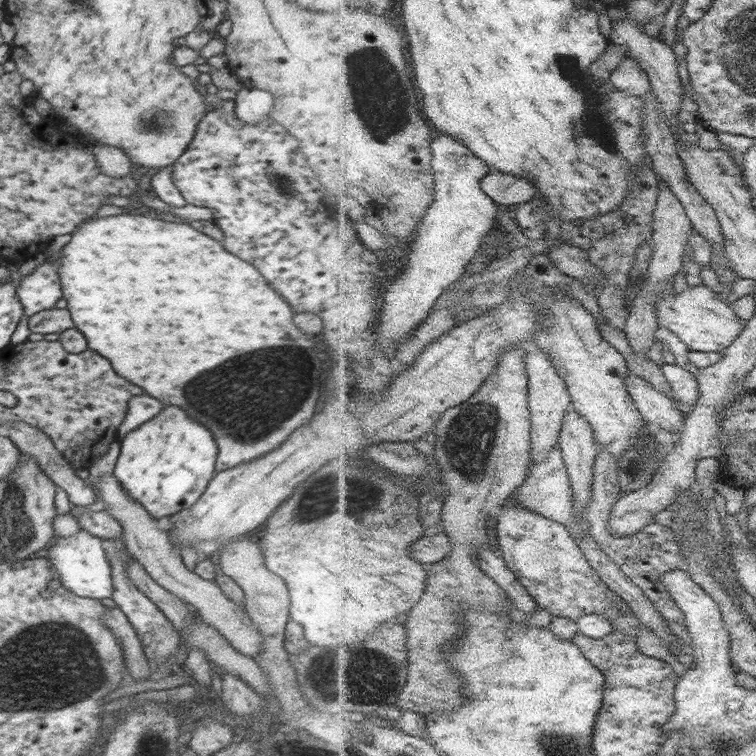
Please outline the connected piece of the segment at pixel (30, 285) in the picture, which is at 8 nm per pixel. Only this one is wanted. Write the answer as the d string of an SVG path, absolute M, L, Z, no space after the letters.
M54 255L22 277L16 292L23 314L31 317L41 310L56 308L56 302L62 298L58 267L57 255Z

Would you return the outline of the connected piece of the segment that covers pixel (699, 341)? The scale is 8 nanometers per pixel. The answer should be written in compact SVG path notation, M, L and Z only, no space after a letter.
M705 283L699 287L688 287L678 295L671 288L663 294L657 307L660 325L678 335L689 350L722 353L731 348L749 325L749 320L742 318L732 304L726 304L725 298Z

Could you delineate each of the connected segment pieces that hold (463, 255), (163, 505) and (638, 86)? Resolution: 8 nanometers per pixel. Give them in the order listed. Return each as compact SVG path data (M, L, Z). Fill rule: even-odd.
M439 133L433 151L436 200L414 241L404 248L410 258L406 271L388 283L381 301L383 315L379 321L379 349L387 357L392 356L394 361L397 361L399 346L431 315L452 284L457 285L463 280L476 252L499 226L496 216L502 206L483 187L484 179L492 172L491 166L450 134Z
M166 406L160 416L153 416L120 440L120 454L113 475L123 489L152 517L165 522L171 514L190 508L200 498L207 484L218 472L215 467L218 453L217 442L206 426L196 424L196 420L188 418L182 408Z
M626 57L613 74L611 83L624 92L645 97L652 92L653 84L648 71L634 57Z

